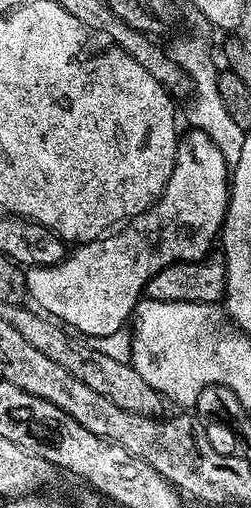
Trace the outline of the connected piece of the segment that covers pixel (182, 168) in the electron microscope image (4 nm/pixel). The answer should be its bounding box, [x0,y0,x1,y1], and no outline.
[26,127,229,338]

